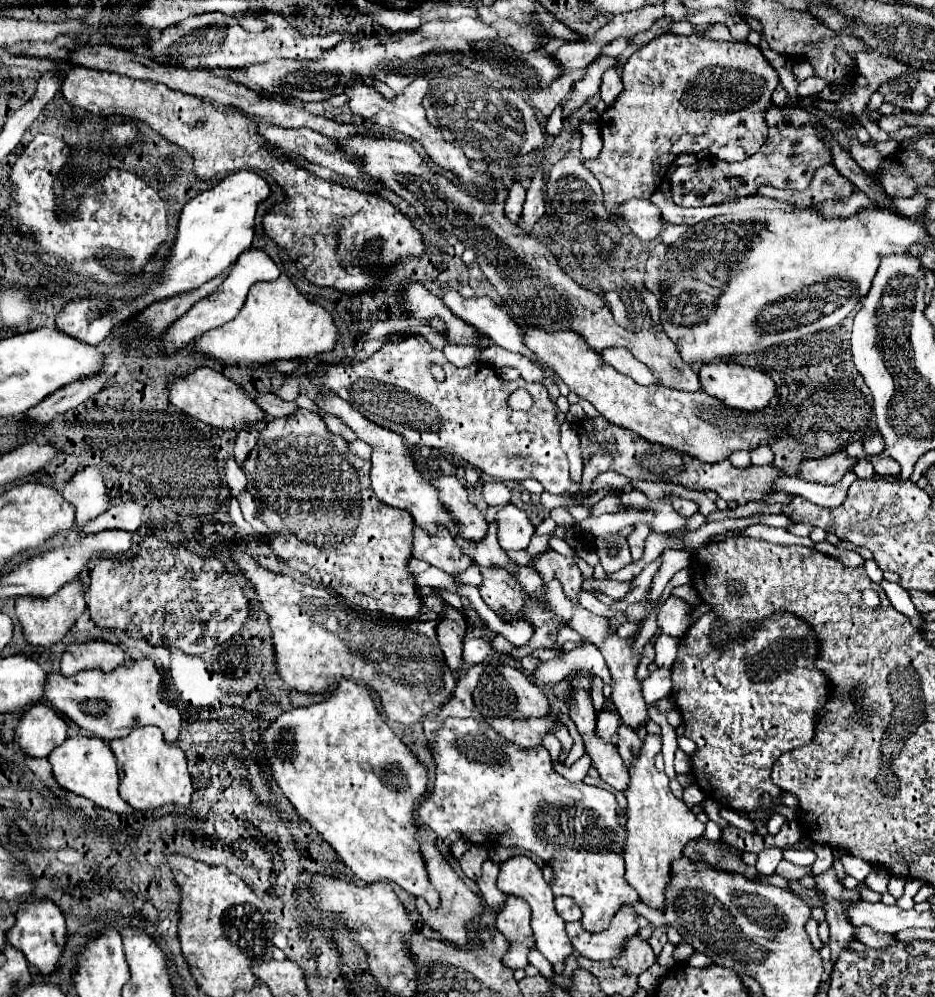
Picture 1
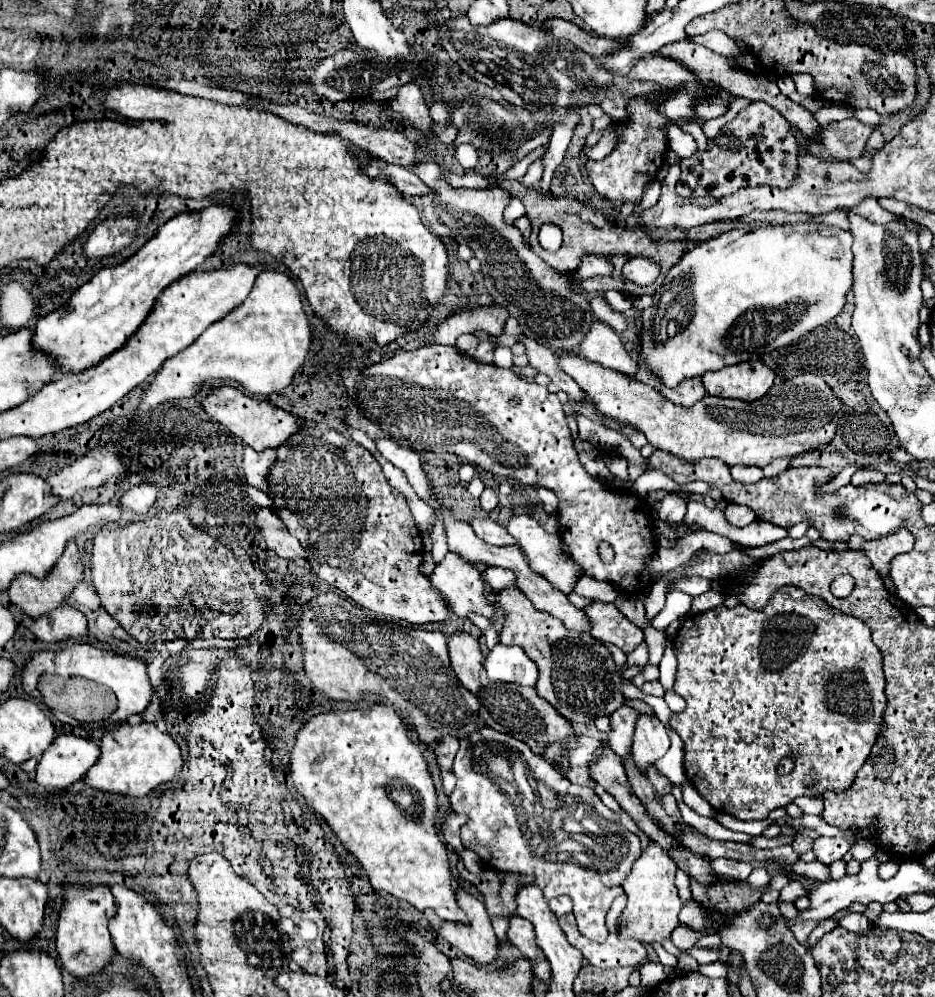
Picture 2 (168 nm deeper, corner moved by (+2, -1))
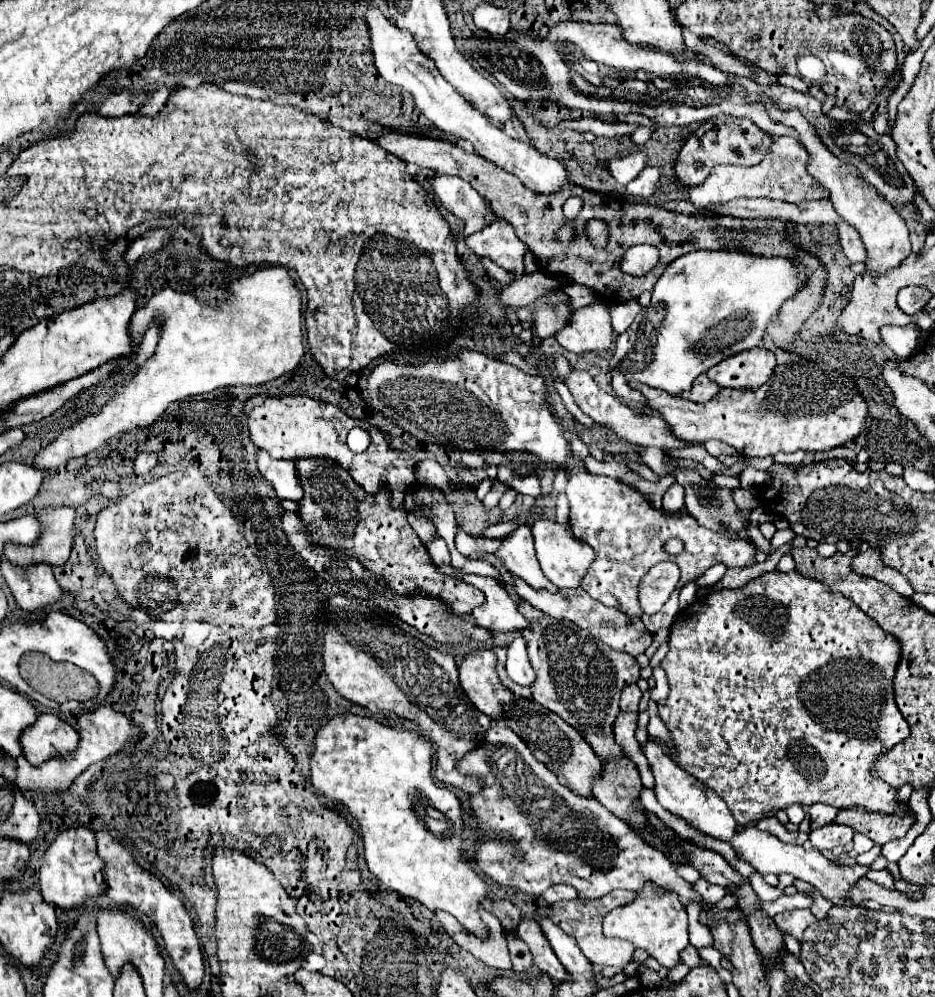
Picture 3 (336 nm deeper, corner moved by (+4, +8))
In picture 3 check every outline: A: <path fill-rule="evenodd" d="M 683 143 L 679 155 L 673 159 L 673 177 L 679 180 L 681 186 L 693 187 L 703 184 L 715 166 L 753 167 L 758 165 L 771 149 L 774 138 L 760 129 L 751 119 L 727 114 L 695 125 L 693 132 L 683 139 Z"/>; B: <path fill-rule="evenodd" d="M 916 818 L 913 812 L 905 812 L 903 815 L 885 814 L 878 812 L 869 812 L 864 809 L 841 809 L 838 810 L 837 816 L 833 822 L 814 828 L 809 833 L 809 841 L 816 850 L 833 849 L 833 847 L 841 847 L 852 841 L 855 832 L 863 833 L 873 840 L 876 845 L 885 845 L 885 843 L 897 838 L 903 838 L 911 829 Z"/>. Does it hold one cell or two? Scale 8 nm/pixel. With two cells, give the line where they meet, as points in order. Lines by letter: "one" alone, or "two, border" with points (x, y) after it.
A: one
B: two, border (831, 822), (846, 824), (856, 831)

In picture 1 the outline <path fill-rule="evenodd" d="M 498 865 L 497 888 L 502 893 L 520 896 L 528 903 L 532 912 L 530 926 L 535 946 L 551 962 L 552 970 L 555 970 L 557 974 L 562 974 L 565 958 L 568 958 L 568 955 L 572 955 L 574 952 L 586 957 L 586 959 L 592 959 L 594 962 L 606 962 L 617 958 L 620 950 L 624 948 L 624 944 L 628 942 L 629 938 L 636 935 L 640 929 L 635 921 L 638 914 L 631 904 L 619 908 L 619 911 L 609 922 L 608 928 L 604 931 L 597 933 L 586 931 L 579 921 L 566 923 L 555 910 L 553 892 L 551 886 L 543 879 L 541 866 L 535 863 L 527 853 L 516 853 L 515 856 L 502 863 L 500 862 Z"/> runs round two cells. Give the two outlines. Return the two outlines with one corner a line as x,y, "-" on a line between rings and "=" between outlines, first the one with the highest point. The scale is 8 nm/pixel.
516,853
515,856
502,863
500,862
498,865
497,888
502,893
520,896
528,903
532,912
530,926
535,946
551,962
552,970
555,970
557,974
562,974
565,958
568,958
568,955
572,955
574,949
566,934
566,921
563,921
563,918
559,917
559,914
555,910
553,892
551,886
543,879
541,866
535,863
527,853
=
626,904
619,908
619,911
615,913
615,916
609,922
608,928
604,931
592,933
586,931
581,922
574,921
566,923
566,934
570,939
570,943
578,955
586,957
586,959
592,959
594,962
606,962
610,959
617,958
620,954
620,950
624,948
624,944
628,942
629,938
639,931
636,917
637,912
632,908
631,904

